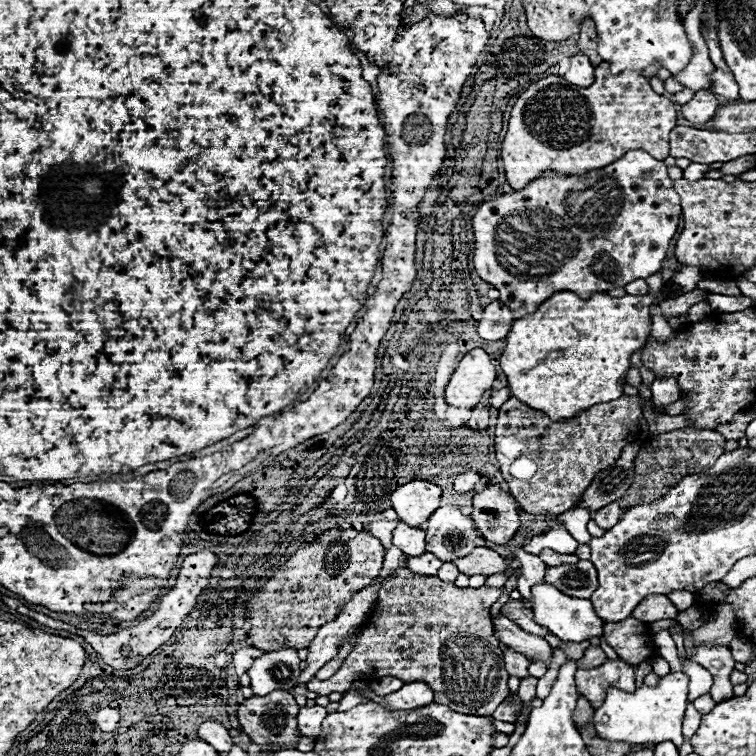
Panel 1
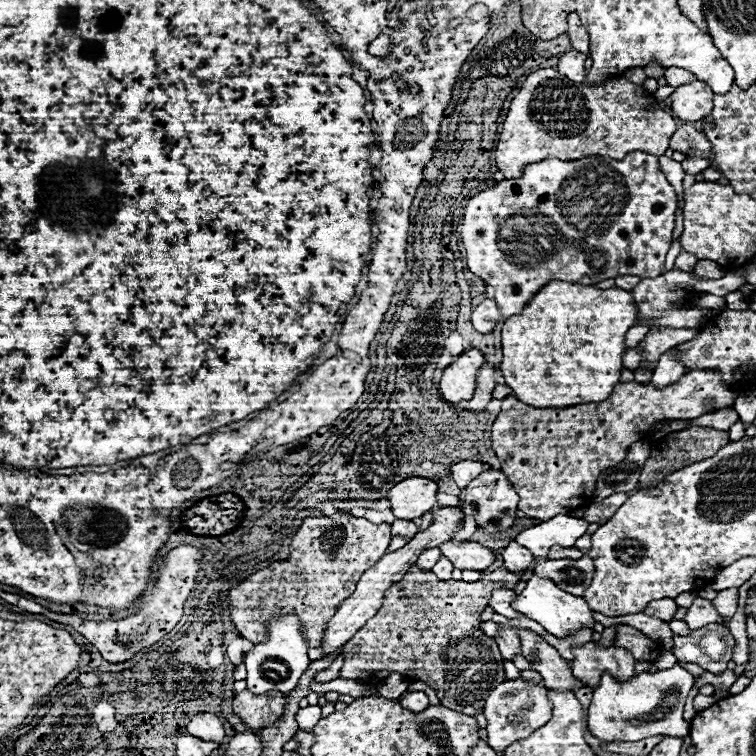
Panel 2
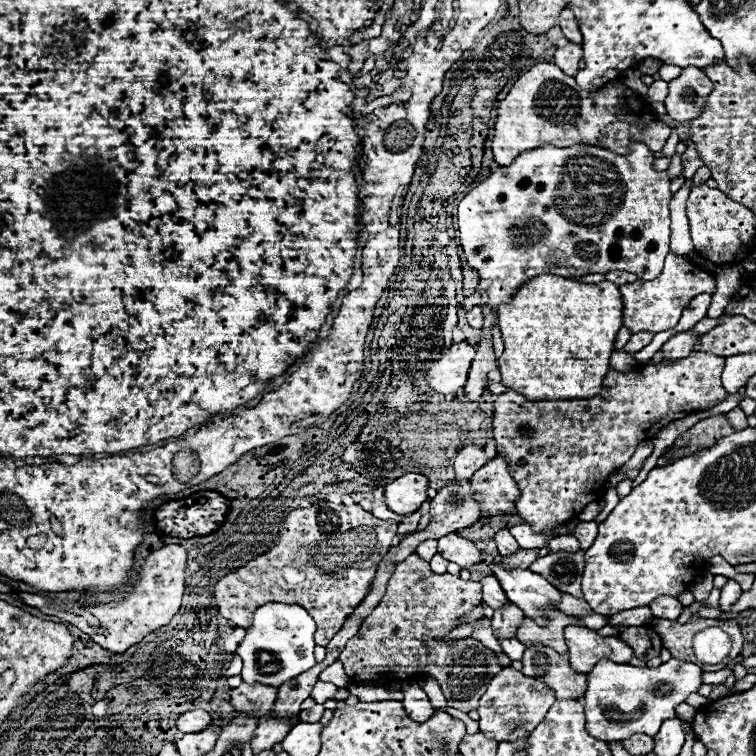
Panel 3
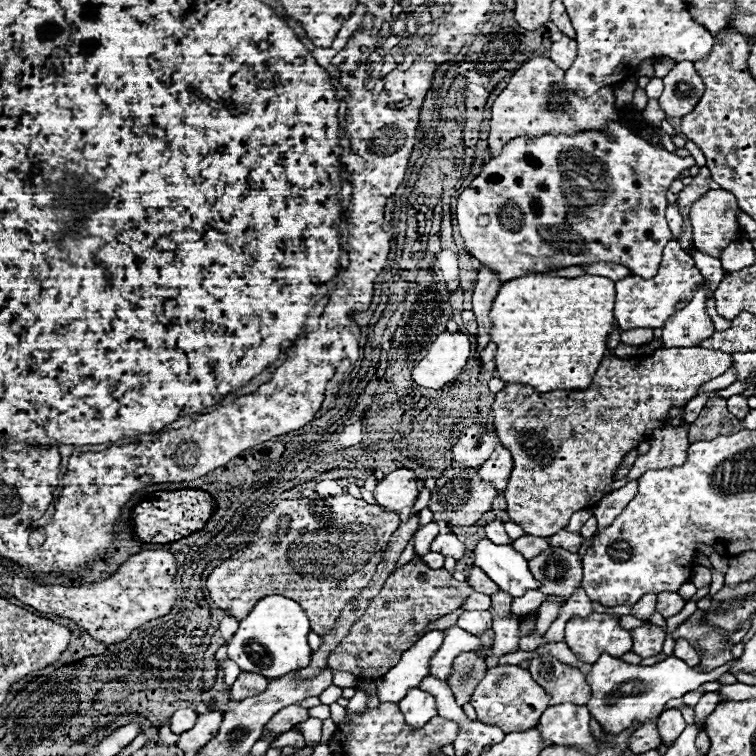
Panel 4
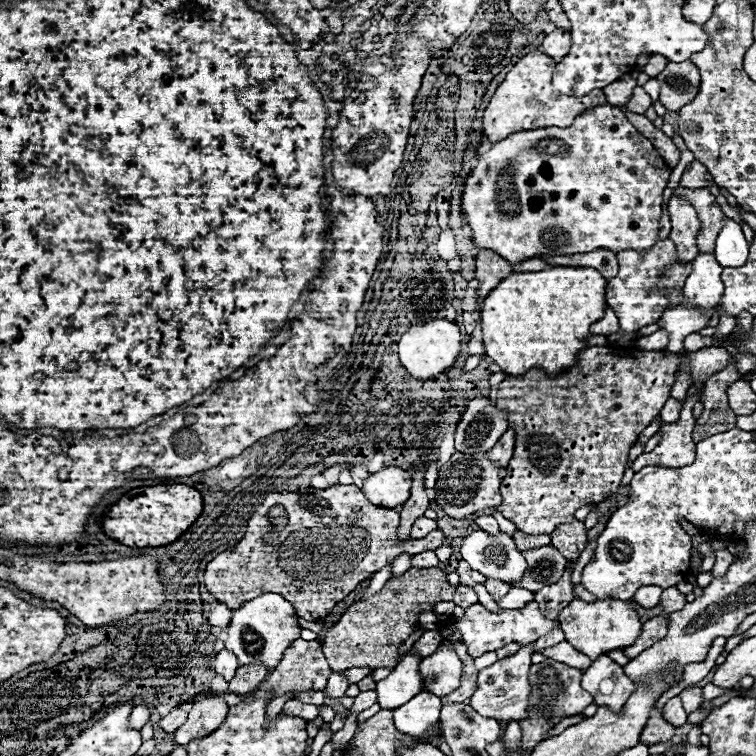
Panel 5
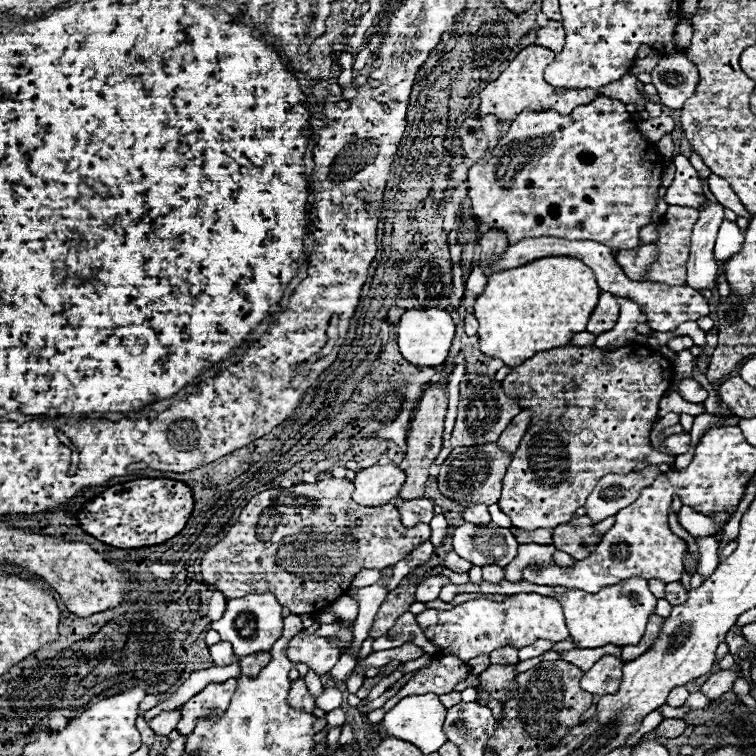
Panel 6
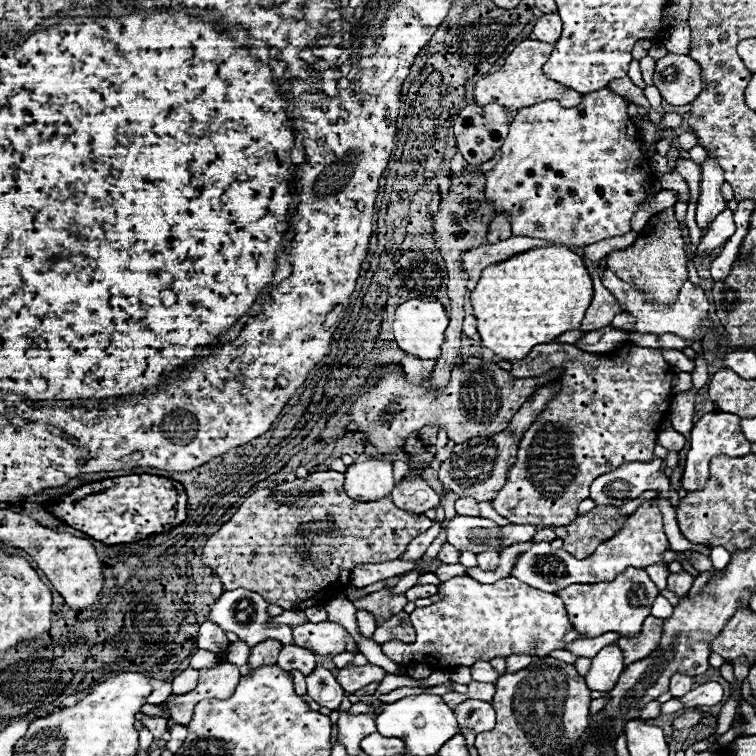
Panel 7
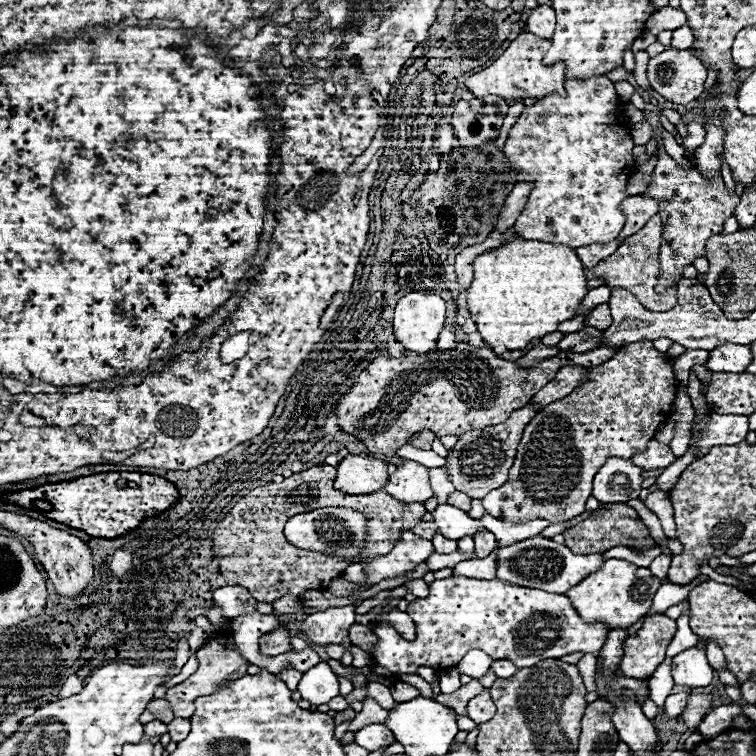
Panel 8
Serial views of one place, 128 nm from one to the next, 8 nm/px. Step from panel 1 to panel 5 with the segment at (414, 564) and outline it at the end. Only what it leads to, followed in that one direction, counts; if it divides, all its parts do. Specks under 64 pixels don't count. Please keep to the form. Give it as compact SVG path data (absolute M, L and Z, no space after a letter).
M420 518L420 520L416 520L416 524L412 526L412 532L410 532L410 536L414 538L414 540L418 540L418 538L422 538L422 536L428 536L428 532L432 532L432 530L436 530L438 528L438 524L436 524L436 520L432 520L432 518Z

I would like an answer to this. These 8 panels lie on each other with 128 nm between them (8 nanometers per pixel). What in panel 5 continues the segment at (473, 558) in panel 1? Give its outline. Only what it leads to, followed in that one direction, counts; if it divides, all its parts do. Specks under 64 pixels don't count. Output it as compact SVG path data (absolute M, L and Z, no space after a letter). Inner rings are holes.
M332 486L328 490L316 490L308 488L306 492L274 492L264 498L260 506L256 506L256 512L252 516L252 526L258 524L258 538L254 532L246 532L244 540L240 540L232 550L218 554L204 572L204 586L208 592L222 604L226 604L230 610L238 610L240 604L252 600L254 596L260 596L264 592L276 592L284 596L298 612L300 618L318 622L326 618L332 608L346 598L362 580L370 578L374 572L390 564L396 556L402 552L406 554L420 554L428 550L438 550L442 544L452 546L452 540L448 540L442 530L432 530L426 538L420 540L406 540L400 544L396 540L396 528L400 524L400 514L392 508L374 506L366 500L360 488L356 486ZM316 552L334 552L334 570L328 566L328 556L316 554Z

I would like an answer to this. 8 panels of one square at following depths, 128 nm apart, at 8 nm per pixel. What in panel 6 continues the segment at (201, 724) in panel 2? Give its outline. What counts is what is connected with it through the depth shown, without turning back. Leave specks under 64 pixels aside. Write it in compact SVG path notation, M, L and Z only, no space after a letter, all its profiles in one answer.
M170 710L170 712L162 712L158 714L154 720L150 720L150 728L160 734L160 736L168 736L176 724L180 720L180 710Z

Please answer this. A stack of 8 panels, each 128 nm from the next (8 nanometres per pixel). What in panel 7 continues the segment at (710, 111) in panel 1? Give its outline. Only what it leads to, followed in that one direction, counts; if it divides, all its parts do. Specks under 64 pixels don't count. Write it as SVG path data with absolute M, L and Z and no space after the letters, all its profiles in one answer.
M668 52L656 60L654 86L660 90L662 98L672 106L690 104L702 88L700 66L688 54Z

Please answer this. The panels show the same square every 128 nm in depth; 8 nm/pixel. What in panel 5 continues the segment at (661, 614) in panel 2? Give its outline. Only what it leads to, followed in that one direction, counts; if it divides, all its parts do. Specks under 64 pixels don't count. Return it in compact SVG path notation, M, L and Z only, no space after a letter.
M668 588L662 592L662 600L660 600L660 606L666 614L670 612L678 612L680 608L684 608L686 604L686 596L680 594L676 588Z

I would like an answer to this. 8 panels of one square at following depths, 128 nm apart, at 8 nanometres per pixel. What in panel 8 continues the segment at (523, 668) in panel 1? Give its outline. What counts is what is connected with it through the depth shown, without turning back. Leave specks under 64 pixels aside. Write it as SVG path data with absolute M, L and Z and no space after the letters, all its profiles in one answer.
M492 532L478 534L478 536L474 538L474 542L476 542L476 558L488 556L488 554L496 548L496 540L494 540L494 534L492 534Z

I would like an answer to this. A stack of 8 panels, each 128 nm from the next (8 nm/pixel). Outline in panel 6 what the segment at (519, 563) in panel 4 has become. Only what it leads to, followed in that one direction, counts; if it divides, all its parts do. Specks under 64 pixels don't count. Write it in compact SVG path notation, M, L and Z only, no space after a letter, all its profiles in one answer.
M470 522L454 528L452 538L454 550L464 560L474 566L496 564L500 568L508 566L516 558L518 542L508 528L500 528L494 522L486 526L474 526Z

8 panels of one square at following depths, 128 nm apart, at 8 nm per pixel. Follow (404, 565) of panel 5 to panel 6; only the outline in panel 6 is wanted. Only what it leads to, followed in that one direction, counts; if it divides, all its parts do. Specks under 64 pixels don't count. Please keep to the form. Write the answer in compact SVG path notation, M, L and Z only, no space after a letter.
M388 566L382 570L382 578L368 586L368 588L362 588L362 590L352 590L348 592L352 598L358 600L358 616L353 623L353 643L352 650L358 650L362 646L362 642L368 638L368 628L372 626L374 621L374 614L378 612L380 604L384 602L386 594L390 592L388 588L384 588L386 582L390 582L392 574L394 574L394 566Z

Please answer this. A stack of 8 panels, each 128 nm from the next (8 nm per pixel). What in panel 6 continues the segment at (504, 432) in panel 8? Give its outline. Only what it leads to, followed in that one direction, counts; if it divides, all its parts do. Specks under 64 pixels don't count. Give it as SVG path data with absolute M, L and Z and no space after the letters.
M496 444L454 448L452 454L446 458L446 462L440 466L438 488L440 488L442 496L446 496L450 500L456 500L460 506L498 504L502 478L504 478L504 472L508 468L508 460L510 460L510 454L502 452Z

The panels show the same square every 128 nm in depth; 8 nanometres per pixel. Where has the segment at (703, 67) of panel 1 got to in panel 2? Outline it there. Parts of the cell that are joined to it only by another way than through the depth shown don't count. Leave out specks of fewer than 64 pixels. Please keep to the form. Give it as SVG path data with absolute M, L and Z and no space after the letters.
M666 68L664 78L666 78L666 82L668 82L670 86L674 86L674 88L684 86L684 84L688 84L688 82L694 82L694 80L696 80L696 76L694 76L692 72L684 70L684 68Z

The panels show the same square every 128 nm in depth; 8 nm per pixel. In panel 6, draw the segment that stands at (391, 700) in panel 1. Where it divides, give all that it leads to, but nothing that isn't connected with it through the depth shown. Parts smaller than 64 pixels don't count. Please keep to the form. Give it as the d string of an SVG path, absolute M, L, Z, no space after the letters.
M428 692L428 694L402 698L390 712L386 712L386 716L382 720L382 728L394 738L412 742L424 754L432 754L432 752L438 752L438 748L446 742L446 736L442 732L444 720L446 720L446 708L440 704L436 694Z

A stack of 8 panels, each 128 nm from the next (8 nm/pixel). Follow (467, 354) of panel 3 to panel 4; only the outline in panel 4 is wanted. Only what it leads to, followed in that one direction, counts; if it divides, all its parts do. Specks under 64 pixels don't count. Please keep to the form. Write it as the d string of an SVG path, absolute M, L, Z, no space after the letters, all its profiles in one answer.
M442 332L426 348L426 354L418 360L412 370L416 384L424 388L442 390L444 386L458 380L458 376L468 366L470 342L466 334L448 334Z

